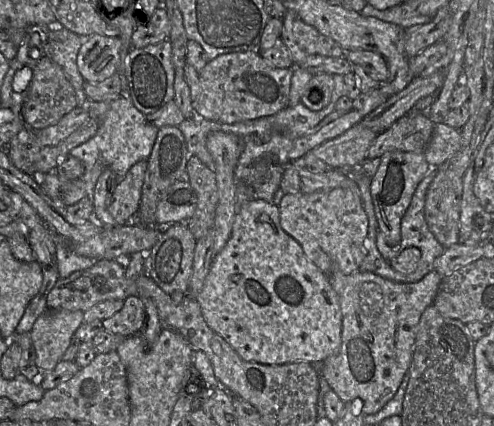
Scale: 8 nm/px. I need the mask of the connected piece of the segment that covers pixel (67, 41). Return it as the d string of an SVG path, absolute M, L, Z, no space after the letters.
M48 25L48 30L45 53L63 69L74 88L77 106L82 106L88 98L84 91L85 80L78 71L76 59L83 37L61 25Z

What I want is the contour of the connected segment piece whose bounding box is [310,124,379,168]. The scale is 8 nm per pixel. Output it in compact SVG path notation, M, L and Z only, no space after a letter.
M358 124L310 152L331 168L352 168L366 160L367 152L378 134Z

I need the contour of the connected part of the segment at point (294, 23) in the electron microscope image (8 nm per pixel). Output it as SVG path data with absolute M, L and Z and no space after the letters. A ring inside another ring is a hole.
M288 11L282 18L280 40L287 46L295 64L300 63L308 56L322 55L326 57L343 57L346 52L332 38L322 34L316 28L305 23L295 12Z

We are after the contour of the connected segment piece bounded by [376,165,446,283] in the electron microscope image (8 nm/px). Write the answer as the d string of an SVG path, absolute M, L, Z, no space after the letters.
M431 166L428 173L425 175L425 177L419 182L413 196L411 199L411 202L403 215L401 219L401 239L400 242L395 246L390 246L385 241L385 238L383 234L379 231L377 231L376 234L376 247L382 257L387 261L391 261L394 258L396 258L399 253L404 250L405 248L409 247L415 247L420 250L420 260L418 262L417 268L415 271L409 275L406 275L408 277L408 283L412 282L418 282L420 281L426 274L431 272L432 270L435 270L434 268L434 262L436 258L441 256L446 248L444 248L434 237L432 232L429 230L428 225L425 220L424 216L424 206L425 206L425 200L426 200L426 193L428 190L428 187L430 186L431 182L436 176L436 171L438 169L438 166Z

